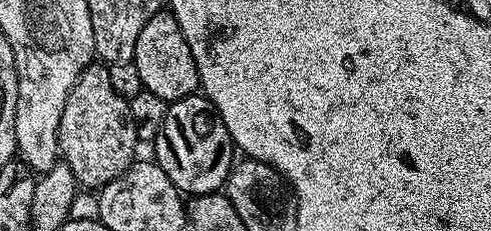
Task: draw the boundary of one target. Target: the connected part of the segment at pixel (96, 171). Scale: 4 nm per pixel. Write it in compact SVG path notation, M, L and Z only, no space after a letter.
M101 62L89 64L68 92L60 116L58 151L80 187L100 189L135 162L139 141L129 103L124 96L115 93L108 67Z

